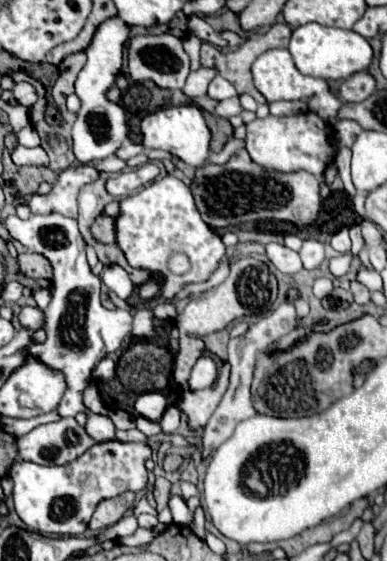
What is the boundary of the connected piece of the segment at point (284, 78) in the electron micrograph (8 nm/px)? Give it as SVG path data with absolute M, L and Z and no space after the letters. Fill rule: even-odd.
M268 50L262 56L256 58L256 62L252 64L252 78L254 78L254 86L256 90L266 98L268 104L278 102L278 100L304 100L308 104L308 108L318 114L324 122L328 124L336 124L340 118L336 116L336 112L340 110L340 98L334 96L328 90L326 80L322 78L314 78L314 76L304 76L296 70L292 56L288 50Z

